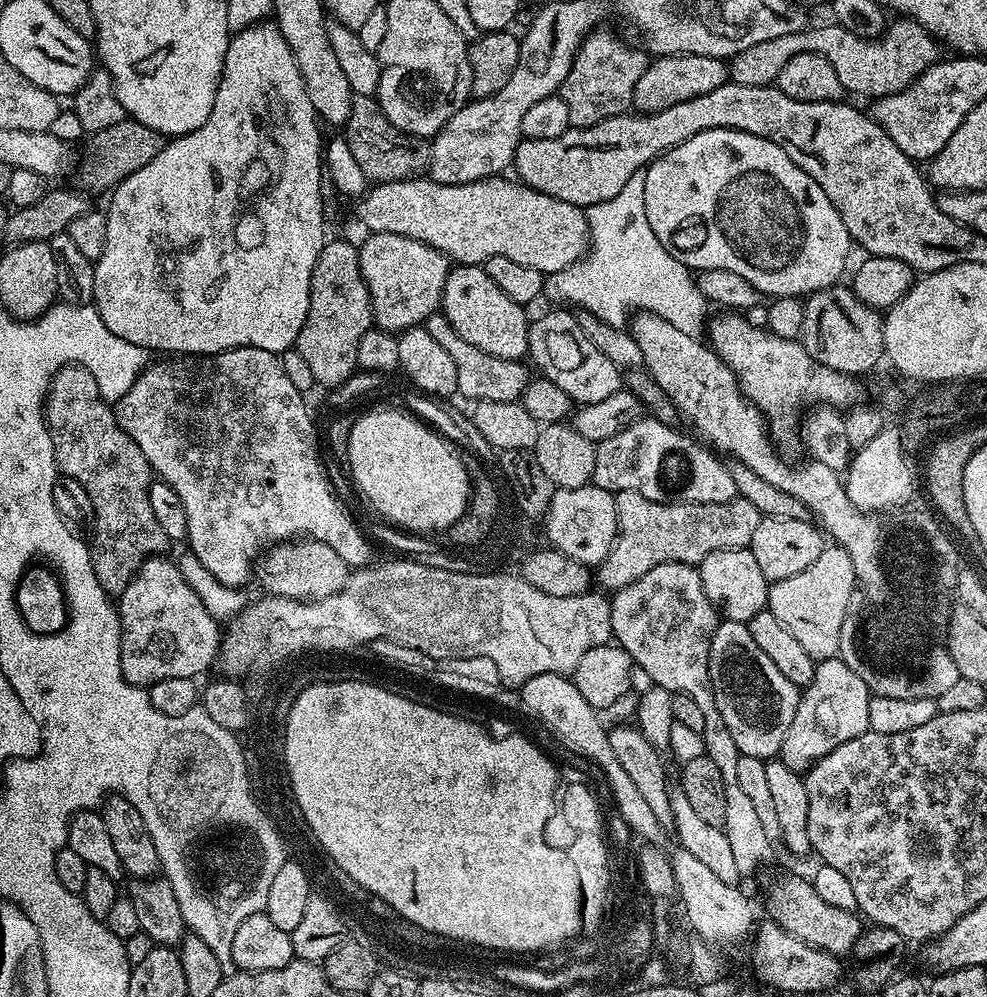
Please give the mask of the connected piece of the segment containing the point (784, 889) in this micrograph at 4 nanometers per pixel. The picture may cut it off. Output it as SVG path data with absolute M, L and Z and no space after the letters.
M784 876L769 890L767 915L786 934L794 934L794 938L837 958L844 958L855 949L862 931L861 917L855 911L830 905L818 896L811 879L800 876Z

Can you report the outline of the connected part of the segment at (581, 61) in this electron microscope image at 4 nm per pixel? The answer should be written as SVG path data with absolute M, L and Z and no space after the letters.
M600 31L584 37L570 66L570 74L566 74L558 93L566 102L566 110L570 110L568 123L574 128L589 128L612 116L627 113L634 98L634 86L638 86L638 78L646 74L650 63L649 53L643 47L635 48L608 32Z

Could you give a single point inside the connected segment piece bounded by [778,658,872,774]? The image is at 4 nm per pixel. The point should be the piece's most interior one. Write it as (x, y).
(835, 706)

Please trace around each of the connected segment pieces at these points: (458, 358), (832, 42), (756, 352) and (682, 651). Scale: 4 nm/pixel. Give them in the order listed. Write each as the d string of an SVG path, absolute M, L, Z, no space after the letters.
M436 311L424 321L423 328L450 354L454 361L454 370L458 370L457 393L465 396L468 402L489 400L490 402L519 401L520 395L528 388L530 373L529 365L519 360L507 360L506 358L494 358L494 354L486 354L478 350L478 346L470 346L460 336L457 336L454 326L444 317L443 311Z
M896 18L893 24L891 21L885 27L882 38L877 39L860 37L835 22L811 28L782 34L782 38L770 38L770 42L758 42L758 46L750 46L750 50L742 50L731 57L728 64L731 83L742 86L775 85L778 74L782 74L782 66L786 66L794 54L809 52L826 58L826 62L834 66L834 74L838 74L838 82L842 82L845 93L879 98L906 90L931 64L941 59L942 48L938 41L925 28L918 26L918 22L907 18Z
M724 314L720 320L720 337L714 341L716 352L734 370L744 396L764 413L773 429L792 420L792 411L809 400L812 406L847 410L857 403L860 380L844 372L819 364L804 349L799 339L778 338L767 327L751 325L744 314Z
M670 562L646 570L642 578L630 582L630 586L615 589L610 596L610 622L615 643L632 656L635 667L648 670L653 685L674 694L686 694L698 702L706 718L703 730L704 755L722 770L722 782L726 786L726 822L724 833L730 842L734 859L738 861L741 877L748 878L759 870L772 856L773 837L762 827L754 805L738 786L738 758L740 751L734 746L730 730L718 712L714 702L712 675L708 669L711 642L716 633L718 613L702 590L699 567Z

